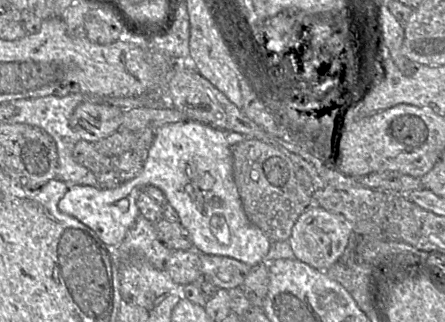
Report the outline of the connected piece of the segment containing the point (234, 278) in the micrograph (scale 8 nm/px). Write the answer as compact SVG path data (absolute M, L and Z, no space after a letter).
M200 253L200 272L207 276L218 289L232 289L242 286L251 267L226 256Z

